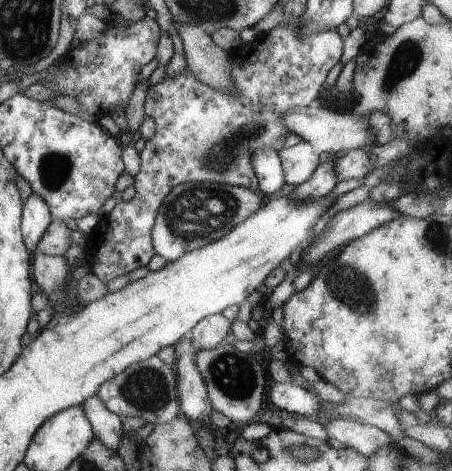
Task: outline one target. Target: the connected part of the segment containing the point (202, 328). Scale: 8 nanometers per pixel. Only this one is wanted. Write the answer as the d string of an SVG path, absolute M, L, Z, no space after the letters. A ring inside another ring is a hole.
M225 314L206 317L189 335L198 351L210 350L225 343L231 332L231 320Z

